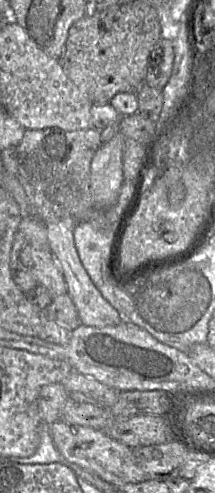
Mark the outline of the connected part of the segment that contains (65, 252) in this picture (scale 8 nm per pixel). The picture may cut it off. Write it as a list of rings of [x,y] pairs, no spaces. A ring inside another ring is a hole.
[[[63,218],[57,223],[46,223],[48,248],[62,269],[67,293],[72,299],[83,325],[97,328],[119,325],[124,319],[103,298],[80,261],[73,236],[76,224],[72,218]]]

